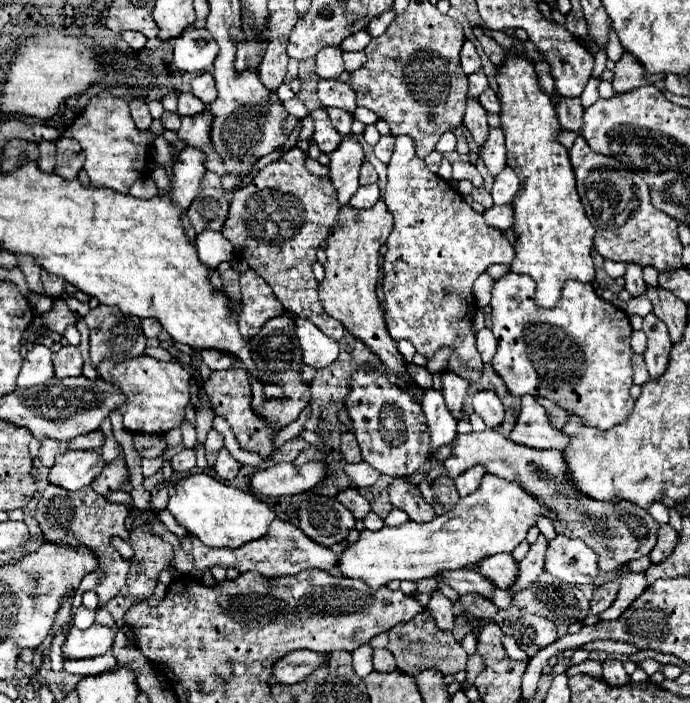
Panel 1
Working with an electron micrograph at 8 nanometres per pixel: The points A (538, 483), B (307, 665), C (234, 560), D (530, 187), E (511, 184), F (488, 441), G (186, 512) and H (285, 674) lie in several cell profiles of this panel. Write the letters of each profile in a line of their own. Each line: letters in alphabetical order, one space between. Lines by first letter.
A F
B H
C
D
E
G

